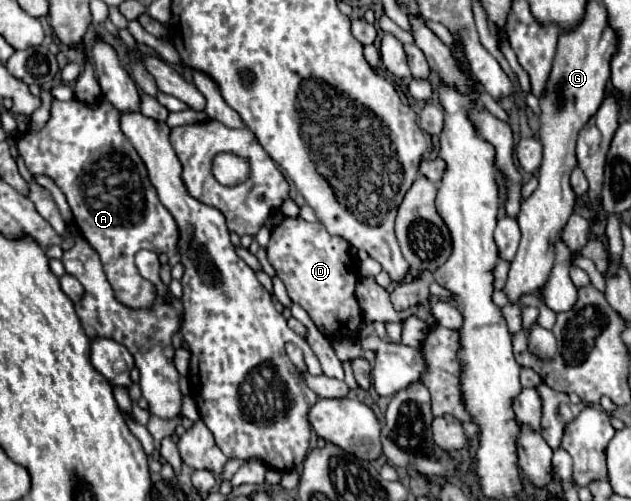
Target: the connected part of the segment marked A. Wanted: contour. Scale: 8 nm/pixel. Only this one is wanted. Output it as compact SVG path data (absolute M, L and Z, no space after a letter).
M52 100L50 118L46 126L38 132L20 134L16 140L18 152L24 158L26 168L32 174L44 174L54 180L54 184L64 192L70 210L74 214L76 226L88 244L98 252L108 282L112 284L116 298L130 308L148 308L154 300L154 288L148 280L144 280L136 268L134 256L140 250L152 250L156 254L176 252L178 242L178 226L172 214L160 204L154 186L148 180L146 166L140 160L138 152L132 148L124 132L120 132L120 114L108 100L98 100L94 104L86 104L82 100L60 102Z

